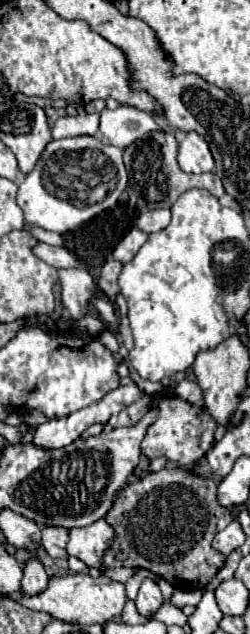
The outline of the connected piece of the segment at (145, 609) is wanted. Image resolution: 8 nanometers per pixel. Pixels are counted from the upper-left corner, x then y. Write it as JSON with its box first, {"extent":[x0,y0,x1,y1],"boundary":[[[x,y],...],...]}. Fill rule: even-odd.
{"extent":[136,578,164,618],"boundary":[[[146,578],[138,590],[138,596],[136,596],[136,608],[138,608],[138,614],[150,618],[160,606],[162,606],[164,598],[160,594],[160,588],[156,584],[156,580],[152,578]]]}

